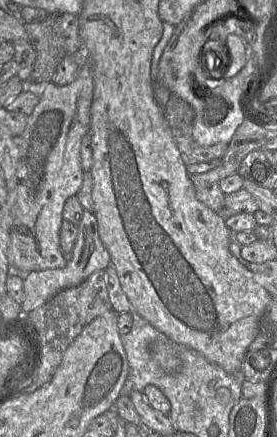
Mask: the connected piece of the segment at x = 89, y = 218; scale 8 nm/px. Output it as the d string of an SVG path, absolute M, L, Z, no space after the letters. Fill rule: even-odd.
M84 209L71 260L68 261L67 265L64 268L32 271L24 274L24 301L21 304L23 315L27 315L43 305L58 292L80 285L93 272L106 270L109 265L110 255L99 237L96 216Z

